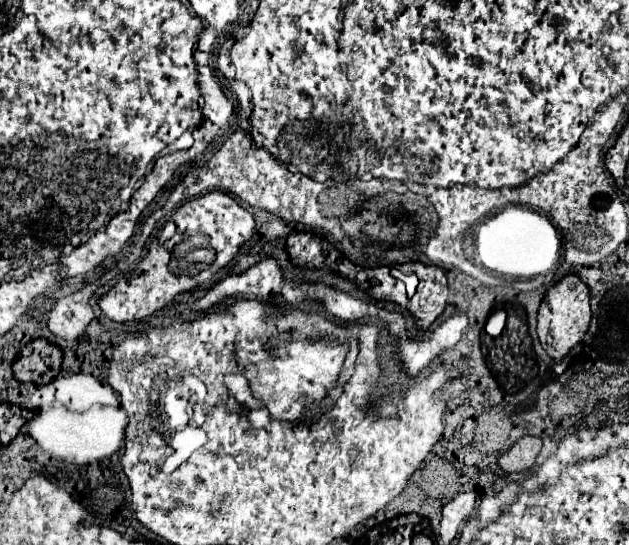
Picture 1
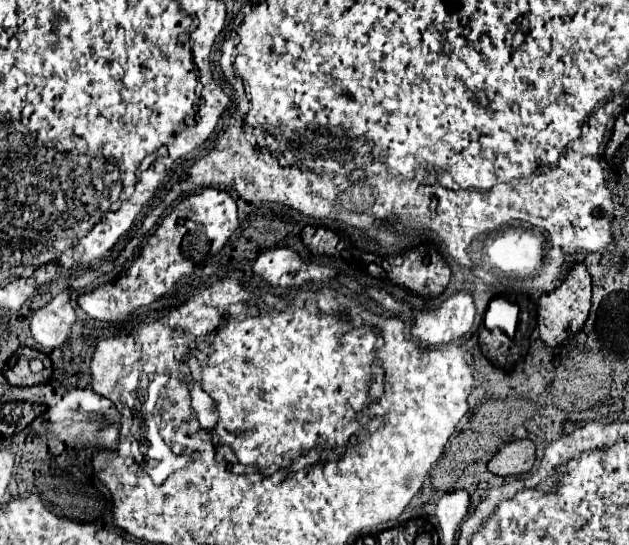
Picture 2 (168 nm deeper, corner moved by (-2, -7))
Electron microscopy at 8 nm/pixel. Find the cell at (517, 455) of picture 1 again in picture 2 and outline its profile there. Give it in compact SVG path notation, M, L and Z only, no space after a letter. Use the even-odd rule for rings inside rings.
M530 439L514 441L490 459L488 471L494 475L500 475L500 477L522 475L532 469L534 459L536 459L536 447Z

